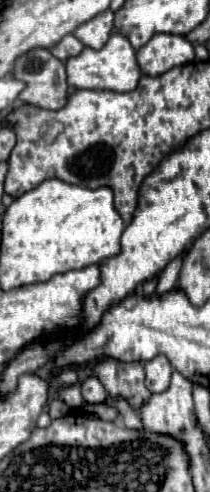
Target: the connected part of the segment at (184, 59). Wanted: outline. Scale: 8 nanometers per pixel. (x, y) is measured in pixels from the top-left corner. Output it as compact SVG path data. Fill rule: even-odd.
M158 34L138 50L138 64L144 74L158 76L174 66L190 64L194 46L180 34Z

